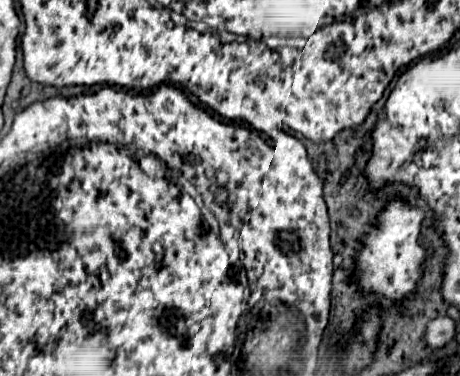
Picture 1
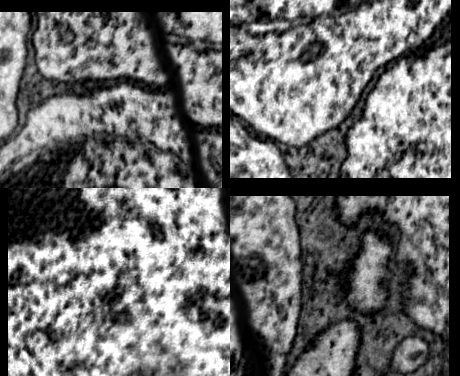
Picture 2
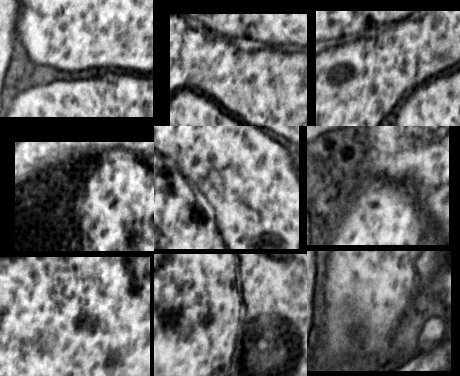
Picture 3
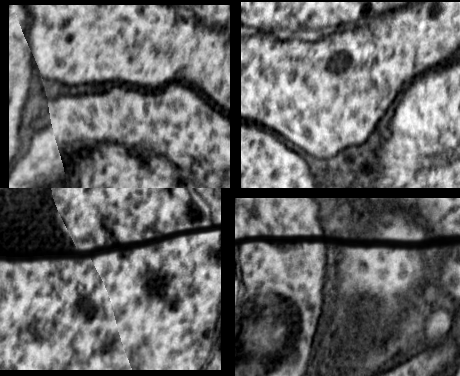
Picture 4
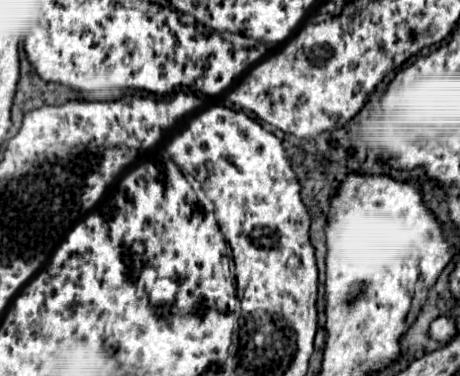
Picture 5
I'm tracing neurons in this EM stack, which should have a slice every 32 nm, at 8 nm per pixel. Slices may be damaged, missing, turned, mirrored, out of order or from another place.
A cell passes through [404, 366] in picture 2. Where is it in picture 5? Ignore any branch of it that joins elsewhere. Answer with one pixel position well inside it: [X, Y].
[443, 330]

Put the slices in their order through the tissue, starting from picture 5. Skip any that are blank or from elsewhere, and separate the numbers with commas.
5, 3, 4, 1, 2

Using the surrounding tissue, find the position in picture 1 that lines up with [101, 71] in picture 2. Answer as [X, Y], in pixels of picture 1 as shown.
[87, 76]

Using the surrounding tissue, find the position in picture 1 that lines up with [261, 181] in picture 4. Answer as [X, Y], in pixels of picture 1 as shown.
[249, 185]

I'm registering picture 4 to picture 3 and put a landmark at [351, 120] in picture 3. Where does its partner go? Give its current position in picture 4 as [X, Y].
[350, 117]

